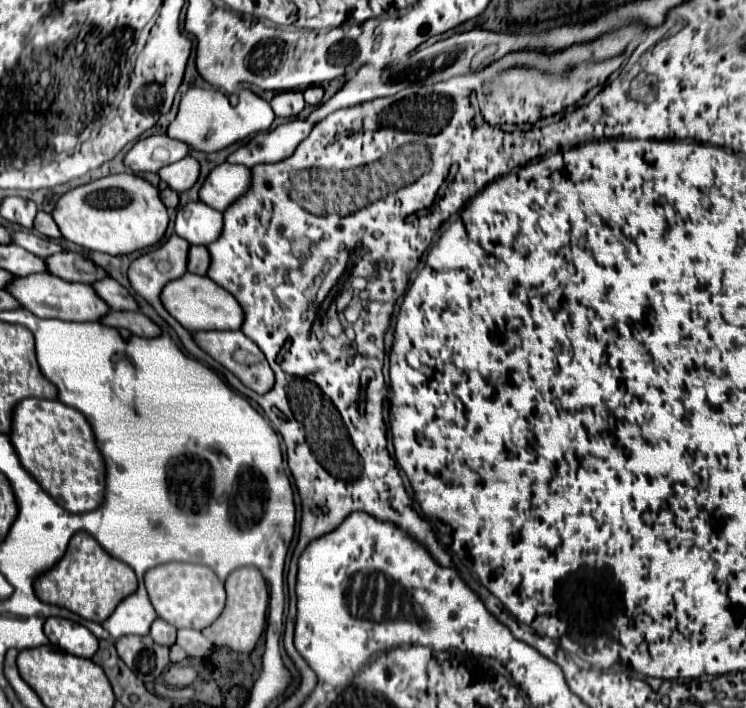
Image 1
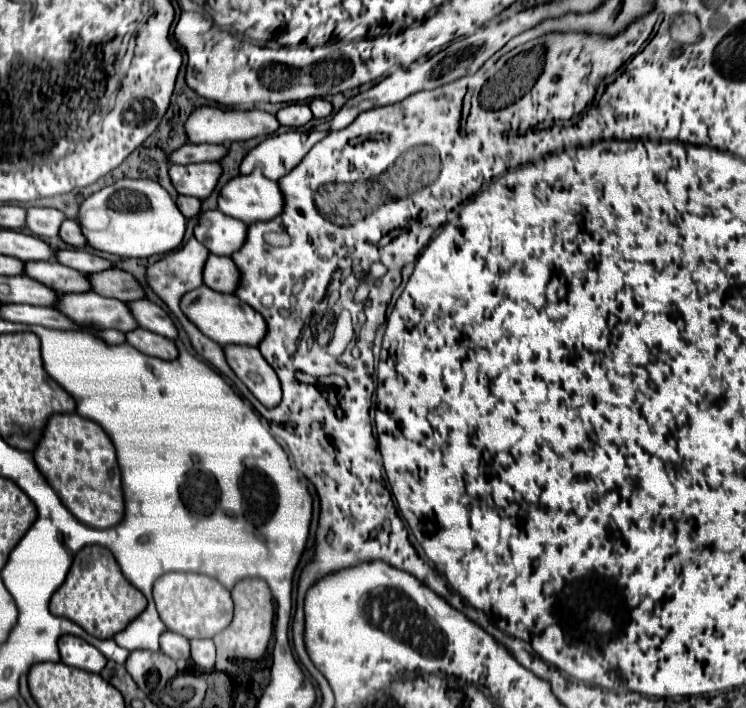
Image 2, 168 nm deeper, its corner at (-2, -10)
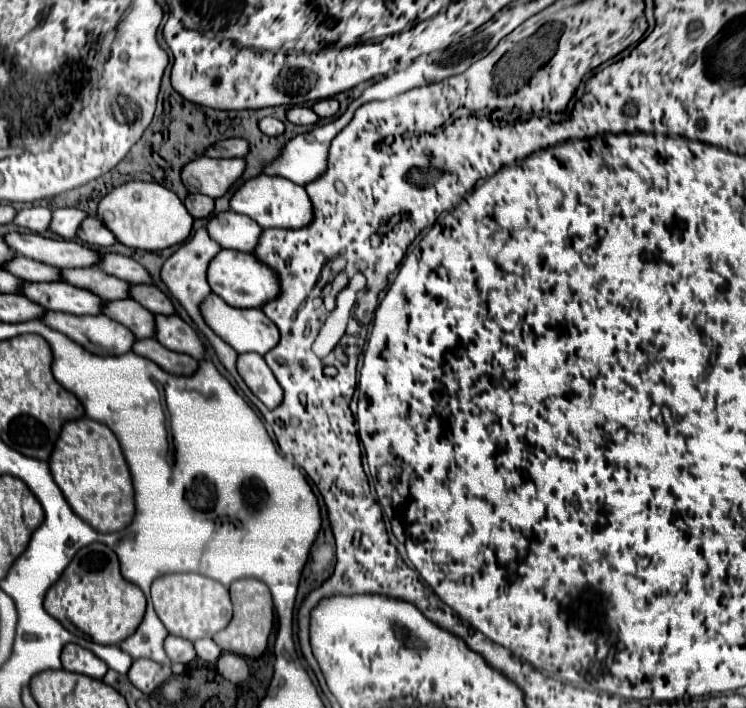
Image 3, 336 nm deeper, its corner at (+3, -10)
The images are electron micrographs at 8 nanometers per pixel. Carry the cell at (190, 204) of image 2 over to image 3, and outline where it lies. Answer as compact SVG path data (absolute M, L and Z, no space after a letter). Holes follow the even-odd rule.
M189 194L185 200L185 208L189 210L189 214L193 218L207 218L213 214L215 208L215 200L203 194Z

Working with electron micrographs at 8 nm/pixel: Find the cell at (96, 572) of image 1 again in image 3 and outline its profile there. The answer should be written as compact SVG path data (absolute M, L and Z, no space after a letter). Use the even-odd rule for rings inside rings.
M95 542L81 548L61 578L47 590L45 610L61 622L71 620L75 628L91 636L97 644L119 644L141 624L145 614L145 596L139 586L121 576L117 554L109 546Z

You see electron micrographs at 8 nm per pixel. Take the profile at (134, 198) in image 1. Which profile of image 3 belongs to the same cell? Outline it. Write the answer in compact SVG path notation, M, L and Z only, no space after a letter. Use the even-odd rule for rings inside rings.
M127 182L111 190L97 210L97 218L129 248L139 250L165 250L187 240L193 228L193 216L187 212L175 192L157 182Z

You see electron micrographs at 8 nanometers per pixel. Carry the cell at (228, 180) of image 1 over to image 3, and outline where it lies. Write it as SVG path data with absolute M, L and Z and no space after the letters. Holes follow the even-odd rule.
M257 176L247 180L231 198L231 210L249 216L261 228L305 228L311 224L311 200L303 186L283 176Z

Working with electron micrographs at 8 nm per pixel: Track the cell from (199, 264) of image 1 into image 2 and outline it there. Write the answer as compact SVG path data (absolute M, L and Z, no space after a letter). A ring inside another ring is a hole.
M210 254L204 266L204 284L222 294L234 294L238 284L236 266L230 256L214 256Z

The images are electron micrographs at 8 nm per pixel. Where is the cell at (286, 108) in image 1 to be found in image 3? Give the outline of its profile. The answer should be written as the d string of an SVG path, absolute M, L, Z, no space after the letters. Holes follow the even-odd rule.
M293 106L287 112L287 120L293 124L301 124L301 126L313 126L317 124L319 116L309 106Z

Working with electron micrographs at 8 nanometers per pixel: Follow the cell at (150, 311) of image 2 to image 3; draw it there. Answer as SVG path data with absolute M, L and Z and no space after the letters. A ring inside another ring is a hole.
M155 316L157 334L155 338L173 352L183 352L195 356L197 360L205 360L205 344L199 334L179 316Z

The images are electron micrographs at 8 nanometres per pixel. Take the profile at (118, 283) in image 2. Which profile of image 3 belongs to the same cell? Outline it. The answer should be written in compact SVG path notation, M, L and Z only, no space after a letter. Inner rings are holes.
M133 284L131 286L131 298L143 304L147 310L153 314L175 314L173 302L167 294L163 294L155 286L145 286L145 284Z

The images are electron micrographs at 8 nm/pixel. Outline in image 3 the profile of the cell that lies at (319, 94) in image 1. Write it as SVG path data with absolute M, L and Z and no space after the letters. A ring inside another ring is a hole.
M327 98L327 100L319 100L313 104L313 110L319 118L329 118L339 110L339 102L335 98Z

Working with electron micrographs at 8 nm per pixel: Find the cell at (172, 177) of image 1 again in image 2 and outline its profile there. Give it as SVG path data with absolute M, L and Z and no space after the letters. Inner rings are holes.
M202 162L202 164L188 164L188 166L170 166L168 176L178 194L194 196L194 198L208 198L220 178L220 164L218 162Z

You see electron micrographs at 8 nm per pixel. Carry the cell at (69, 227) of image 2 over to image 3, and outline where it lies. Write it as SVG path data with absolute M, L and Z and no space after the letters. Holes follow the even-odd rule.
M87 218L81 224L77 238L89 246L113 246L113 244L117 244L115 236L111 236L111 232L97 218Z

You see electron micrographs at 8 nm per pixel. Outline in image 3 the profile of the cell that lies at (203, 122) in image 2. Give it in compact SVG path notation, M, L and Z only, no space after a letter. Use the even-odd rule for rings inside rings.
M263 118L263 120L259 122L259 128L261 128L261 132L265 132L267 136L279 136L279 134L285 132L285 124L283 124L281 120L277 120L277 118Z

